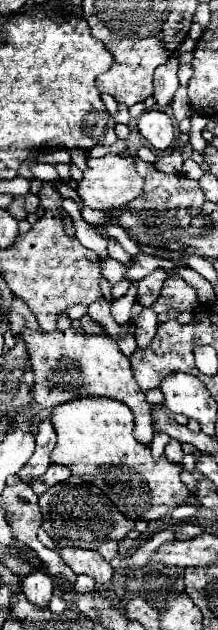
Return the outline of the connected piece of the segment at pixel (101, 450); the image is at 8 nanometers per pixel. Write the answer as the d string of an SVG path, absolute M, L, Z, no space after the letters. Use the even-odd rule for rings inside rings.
M77 398L67 404L59 404L49 414L49 420L57 434L57 444L51 452L51 464L61 464L71 470L73 476L79 476L87 484L95 484L103 490L111 502L117 504L119 512L123 512L129 520L159 520L171 508L177 508L187 502L189 490L181 482L181 466L171 464L167 458L155 462L151 458L151 448L139 444L133 438L133 412L119 400L91 400L91 398Z

